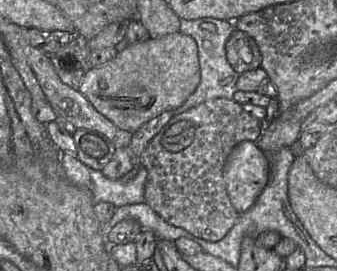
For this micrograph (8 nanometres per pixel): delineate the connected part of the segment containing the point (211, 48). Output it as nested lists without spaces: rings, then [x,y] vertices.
[[[212,17],[194,20],[180,19],[179,32],[191,36],[197,42],[201,79],[199,85],[188,99],[181,106],[173,109],[174,115],[185,112],[211,99],[233,99],[233,95],[237,91],[236,82],[240,74],[229,64],[225,45],[235,30],[234,21],[220,20]]]

